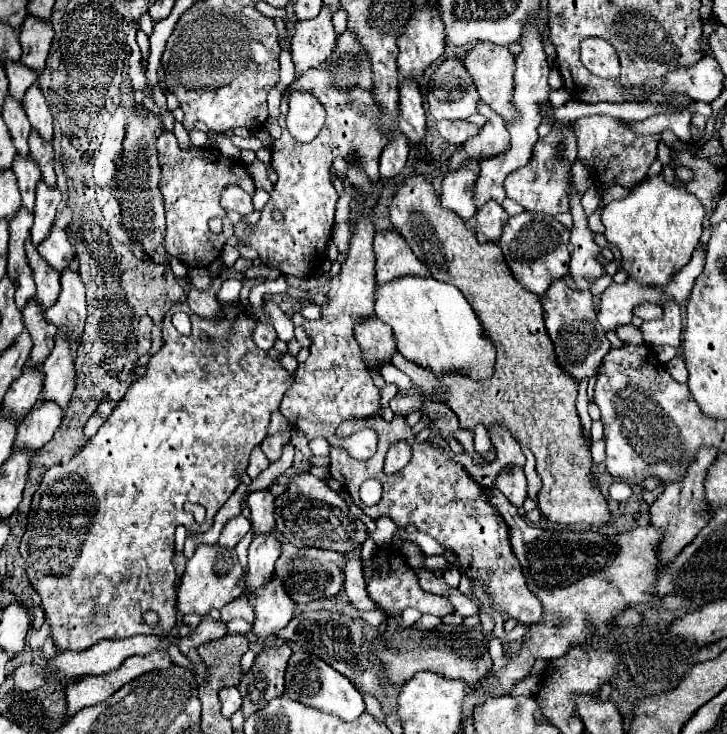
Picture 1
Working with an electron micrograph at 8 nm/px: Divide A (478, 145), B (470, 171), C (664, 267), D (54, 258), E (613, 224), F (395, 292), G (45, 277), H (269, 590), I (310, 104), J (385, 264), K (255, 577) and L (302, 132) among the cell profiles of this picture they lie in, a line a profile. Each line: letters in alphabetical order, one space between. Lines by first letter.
A
B
C E
D
F
G
H
I L
J
K

